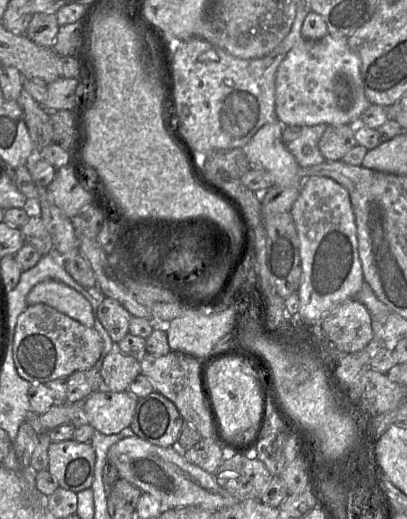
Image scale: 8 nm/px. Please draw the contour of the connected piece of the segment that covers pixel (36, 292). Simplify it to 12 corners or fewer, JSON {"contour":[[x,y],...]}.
{"contour":[[60,281],[37,283],[28,306],[46,304],[89,328],[90,302]]}

